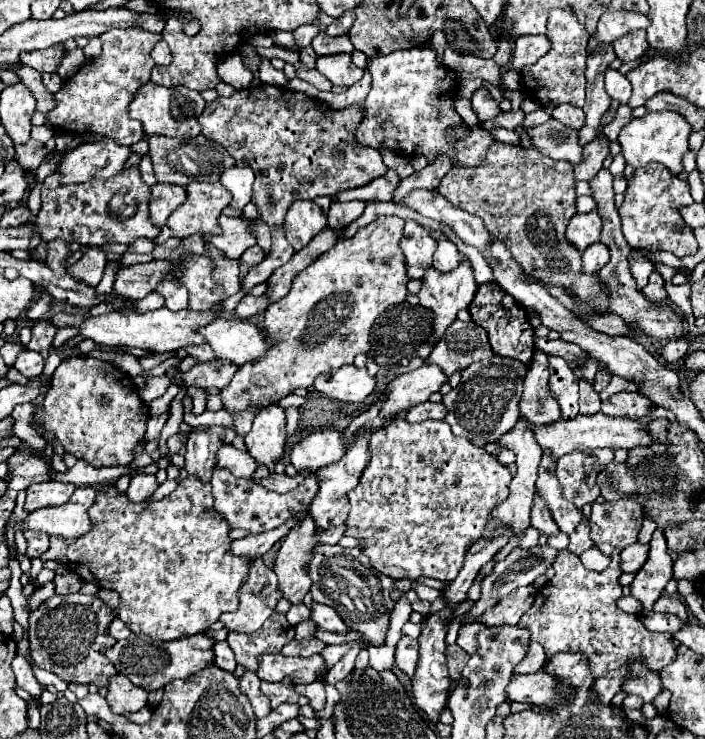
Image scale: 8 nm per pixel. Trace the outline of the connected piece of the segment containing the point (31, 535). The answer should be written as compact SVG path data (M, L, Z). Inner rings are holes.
M24 531L24 537L28 541L28 551L26 555L32 557L40 557L46 549L48 549L48 535L46 533L36 533L36 531Z

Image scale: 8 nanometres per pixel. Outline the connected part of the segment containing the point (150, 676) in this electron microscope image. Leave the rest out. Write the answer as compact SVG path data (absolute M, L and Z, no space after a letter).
M132 633L128 639L118 641L112 649L108 649L108 659L114 663L118 673L126 675L134 685L144 687L146 691L162 689L166 683L174 679L188 679L212 665L212 645L214 641L206 633L196 633L192 637L182 637L168 643L158 643L148 635Z

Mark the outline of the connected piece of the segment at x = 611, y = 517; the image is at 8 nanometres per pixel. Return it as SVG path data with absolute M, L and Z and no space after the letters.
M632 499L614 503L592 503L590 539L594 543L610 543L612 547L628 547L636 543L642 527L644 511Z

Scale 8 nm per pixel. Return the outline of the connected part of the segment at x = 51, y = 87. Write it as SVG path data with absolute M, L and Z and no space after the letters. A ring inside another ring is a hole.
M41 73L42 82L46 89L55 94L58 92L63 85L63 81L57 73Z

